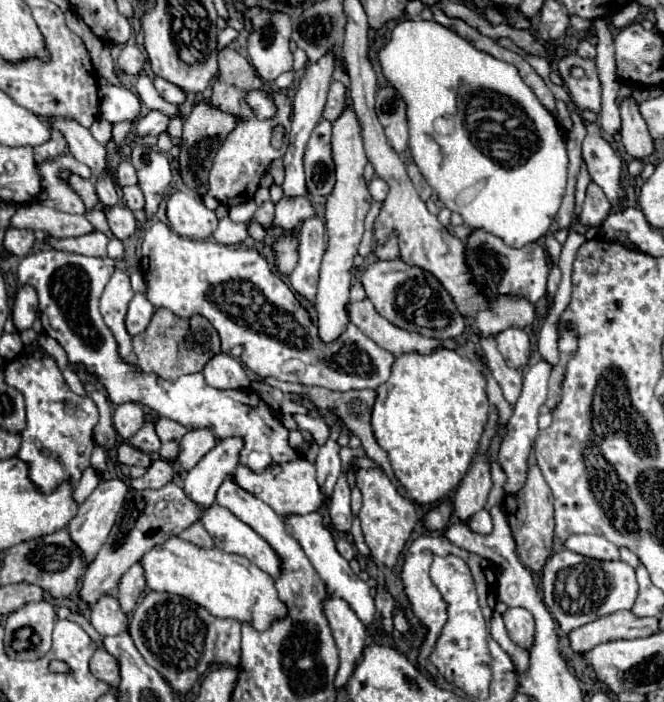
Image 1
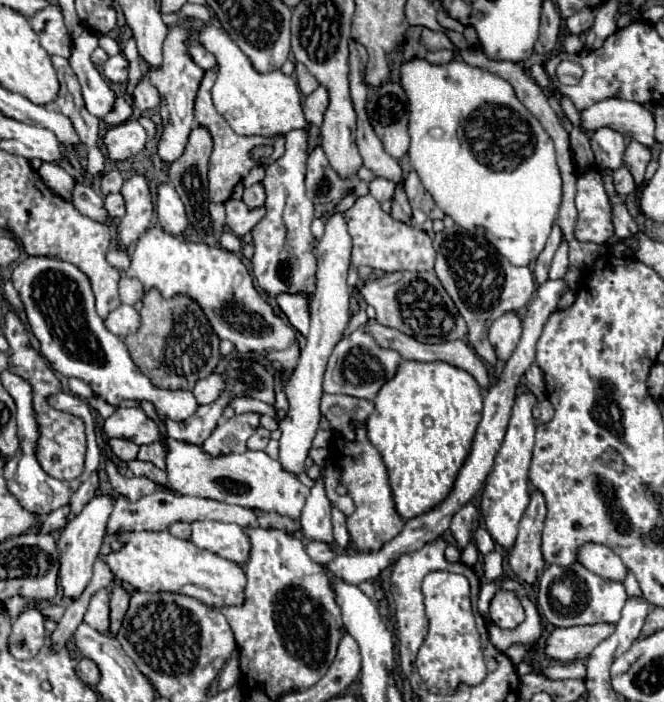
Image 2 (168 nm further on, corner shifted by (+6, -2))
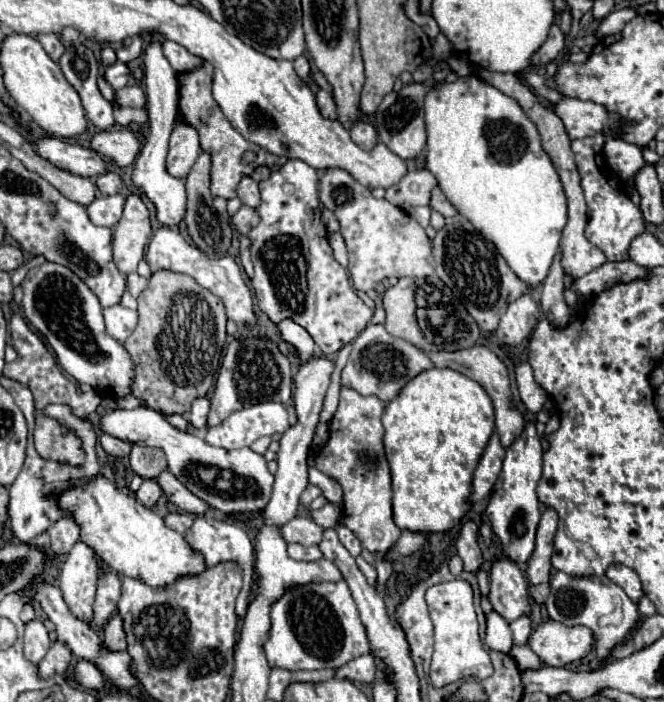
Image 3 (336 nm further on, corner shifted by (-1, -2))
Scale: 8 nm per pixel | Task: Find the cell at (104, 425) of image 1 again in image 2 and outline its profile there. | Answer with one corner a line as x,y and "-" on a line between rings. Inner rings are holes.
111,460
105,462
105,470
107,476
109,476
109,482
111,482
111,486
113,486
113,490
115,490
117,494
127,496
131,502
135,502
135,500
151,494
153,490
157,490
157,484
151,482
149,478
137,478
137,476
125,478
125,476
121,476
116,464
111,462

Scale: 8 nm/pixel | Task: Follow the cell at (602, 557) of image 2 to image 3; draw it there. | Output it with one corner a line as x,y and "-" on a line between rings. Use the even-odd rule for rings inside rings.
610,564
608,570
606,570
606,576
618,584
634,602
638,602
642,596
644,596
644,590
642,590
642,584
640,584
640,578
638,574
624,566
624,564

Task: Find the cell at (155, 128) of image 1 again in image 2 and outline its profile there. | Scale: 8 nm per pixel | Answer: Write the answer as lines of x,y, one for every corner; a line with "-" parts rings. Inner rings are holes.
129,118
123,124
111,126
103,136
107,156
113,162
123,162
133,158
137,152
143,150
145,142
147,142
147,134
143,126
137,122
137,118

